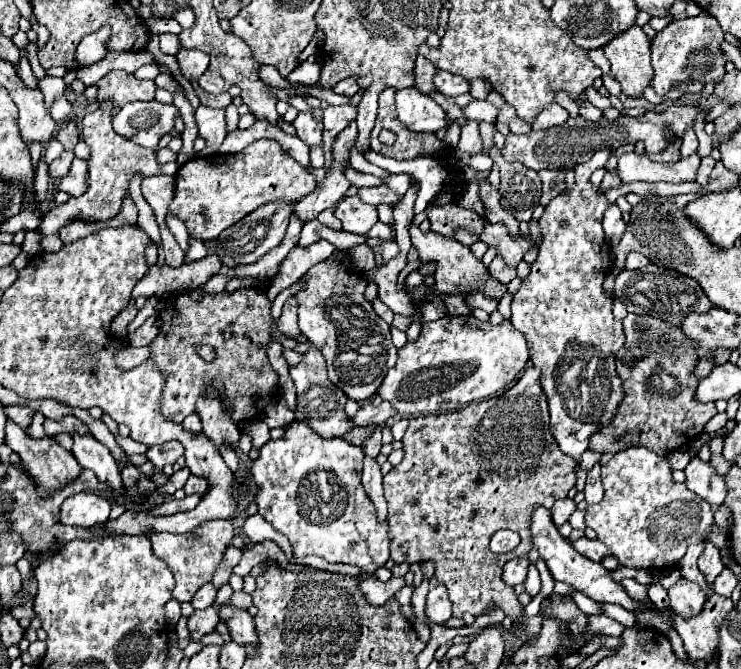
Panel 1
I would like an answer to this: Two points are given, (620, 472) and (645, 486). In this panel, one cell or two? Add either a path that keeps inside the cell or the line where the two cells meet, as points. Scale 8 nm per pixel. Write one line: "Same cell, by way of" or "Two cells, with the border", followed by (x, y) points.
Same cell, by way of (635, 473)

